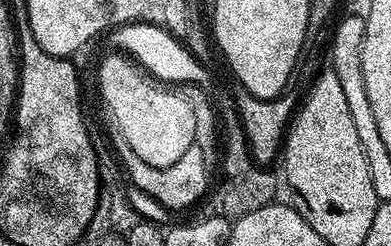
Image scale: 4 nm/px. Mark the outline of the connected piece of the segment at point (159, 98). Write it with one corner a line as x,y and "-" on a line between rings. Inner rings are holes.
121,53
110,54
102,61
97,79
101,82
100,98
109,106
112,122
119,125
120,138
125,139
147,165
166,167
179,161
197,139
195,113
190,100
154,81
132,58

